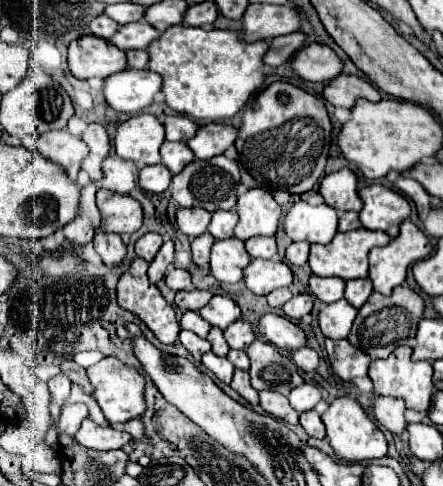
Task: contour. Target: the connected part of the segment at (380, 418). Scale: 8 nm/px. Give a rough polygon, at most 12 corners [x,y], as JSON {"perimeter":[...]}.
{"perimeter":[[376,396],[372,414],[390,432],[404,432],[404,402]]}

